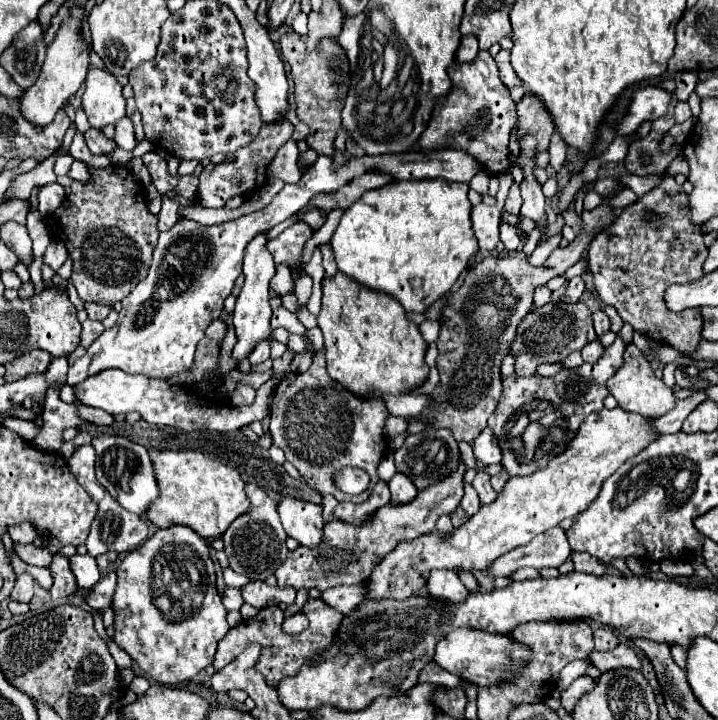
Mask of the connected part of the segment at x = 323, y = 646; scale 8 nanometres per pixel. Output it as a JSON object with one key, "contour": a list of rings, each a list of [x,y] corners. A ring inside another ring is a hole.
{"contour":[[[308,598],[306,606],[304,606],[304,612],[306,612],[306,618],[310,620],[310,626],[298,634],[298,636],[290,636],[290,634],[284,634],[282,632],[282,620],[284,620],[284,614],[282,614],[282,608],[280,606],[266,606],[262,608],[254,618],[250,620],[242,620],[238,626],[234,626],[218,644],[218,652],[214,656],[214,668],[220,670],[224,668],[230,660],[234,660],[248,644],[260,644],[262,646],[262,654],[256,662],[256,670],[260,674],[264,674],[266,682],[270,686],[276,686],[276,682],[280,682],[282,678],[286,676],[296,676],[298,670],[302,668],[304,662],[308,660],[314,660],[318,658],[320,654],[324,654],[332,642],[334,642],[334,634],[344,618],[344,614],[338,614],[338,610],[330,608],[326,602],[322,602],[320,598]]]}

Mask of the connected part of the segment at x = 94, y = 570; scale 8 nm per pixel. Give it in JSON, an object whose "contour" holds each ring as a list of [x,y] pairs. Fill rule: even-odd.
{"contour":[[[80,554],[72,556],[70,558],[70,568],[72,568],[80,588],[92,588],[102,578],[96,560],[92,556],[88,556],[88,554],[86,556],[80,556]]]}

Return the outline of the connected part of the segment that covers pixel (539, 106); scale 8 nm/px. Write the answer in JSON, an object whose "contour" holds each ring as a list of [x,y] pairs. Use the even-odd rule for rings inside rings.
{"contour":[[[526,92],[524,98],[516,104],[516,110],[518,110],[518,138],[522,134],[530,134],[538,142],[538,154],[546,152],[550,136],[554,134],[554,122],[546,112],[544,104],[532,92]]]}

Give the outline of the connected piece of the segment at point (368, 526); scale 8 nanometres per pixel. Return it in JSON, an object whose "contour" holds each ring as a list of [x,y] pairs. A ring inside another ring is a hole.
{"contour":[[[460,464],[460,468],[452,476],[428,486],[426,490],[420,490],[418,496],[404,506],[386,504],[386,506],[378,508],[370,516],[370,522],[364,522],[362,526],[350,526],[346,522],[338,522],[338,518],[334,518],[332,522],[328,522],[324,526],[324,540],[320,542],[320,546],[316,546],[316,548],[298,546],[294,552],[288,552],[286,562],[274,572],[278,578],[278,586],[280,588],[292,586],[296,590],[300,590],[300,588],[328,590],[328,588],[334,588],[340,584],[358,586],[360,582],[364,582],[370,576],[372,568],[378,562],[382,562],[382,558],[390,550],[396,548],[398,542],[414,540],[422,534],[434,532],[436,520],[442,514],[452,514],[460,506],[460,500],[464,494],[464,490],[462,490],[464,470],[466,470],[466,466]]]}

